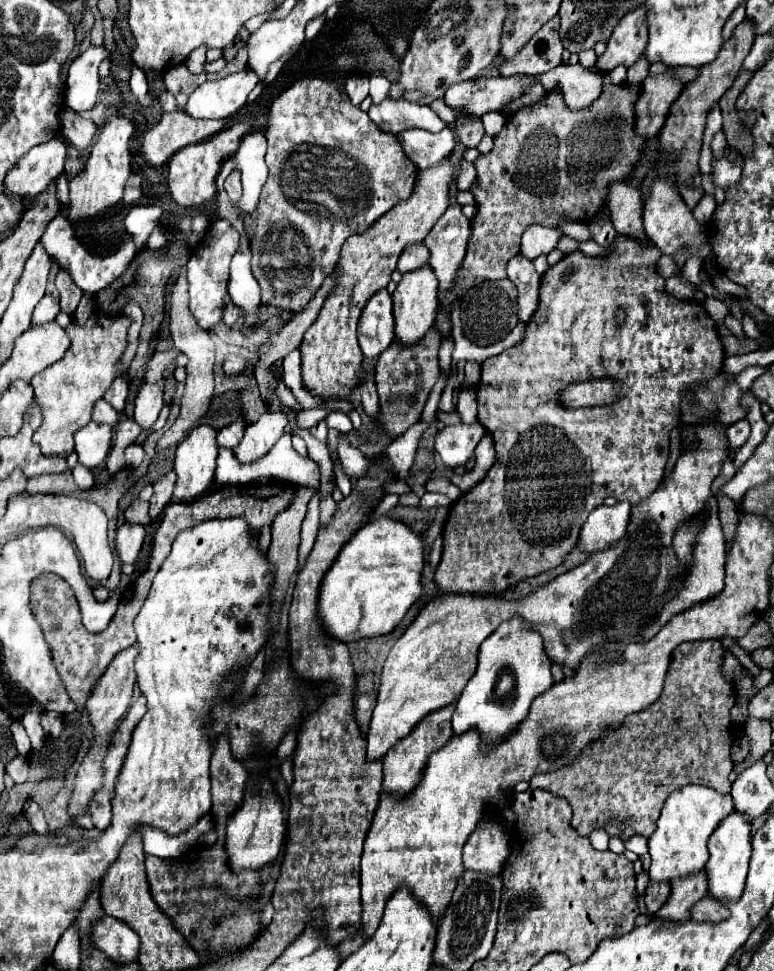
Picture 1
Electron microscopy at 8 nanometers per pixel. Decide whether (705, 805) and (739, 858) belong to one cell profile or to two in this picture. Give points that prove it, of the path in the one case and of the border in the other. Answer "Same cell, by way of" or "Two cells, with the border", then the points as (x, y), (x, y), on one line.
Two cells, with the border (704, 870), (710, 857), (708, 840), (717, 830), (717, 827), (734, 810)

